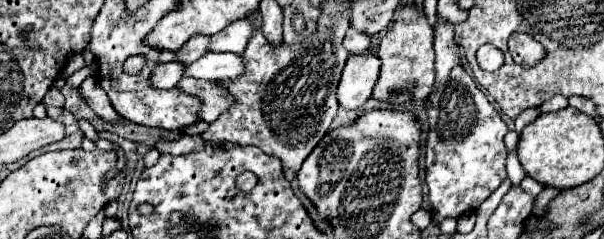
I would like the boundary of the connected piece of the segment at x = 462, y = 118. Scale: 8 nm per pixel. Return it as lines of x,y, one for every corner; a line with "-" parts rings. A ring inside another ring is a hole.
437,19
435,31
435,85
427,99
429,109
429,139
425,147
429,199
433,207
433,223
441,223
445,217
459,217
467,211
475,211
507,177
503,143
507,125
499,113
491,107
481,93
473,77
461,67
459,47
453,39
453,25

